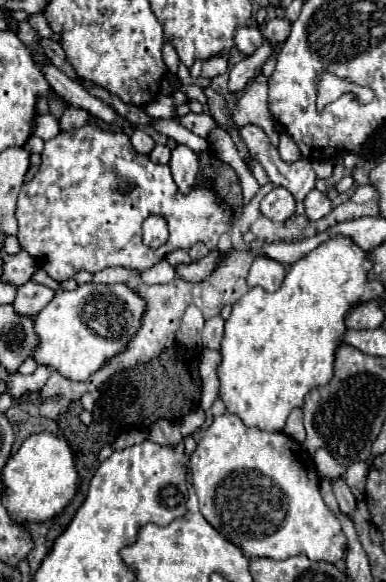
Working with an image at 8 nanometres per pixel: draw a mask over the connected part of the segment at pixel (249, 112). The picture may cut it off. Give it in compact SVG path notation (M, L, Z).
M257 73L257 77L245 87L243 95L237 101L235 111L231 113L231 121L235 127L243 127L247 123L259 125L269 135L269 141L273 147L277 147L279 137L273 129L273 117L267 107L267 77L263 73Z

